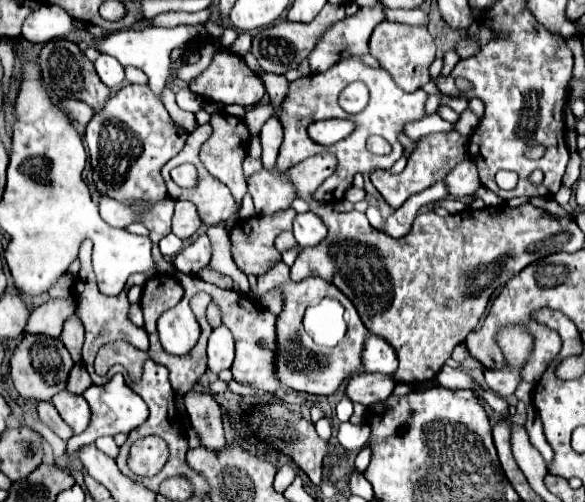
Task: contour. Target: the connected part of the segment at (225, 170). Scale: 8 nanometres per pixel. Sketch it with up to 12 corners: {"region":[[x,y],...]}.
{"region":[[214,113],[200,161],[232,191],[246,195],[242,161],[250,141],[240,117]]}

